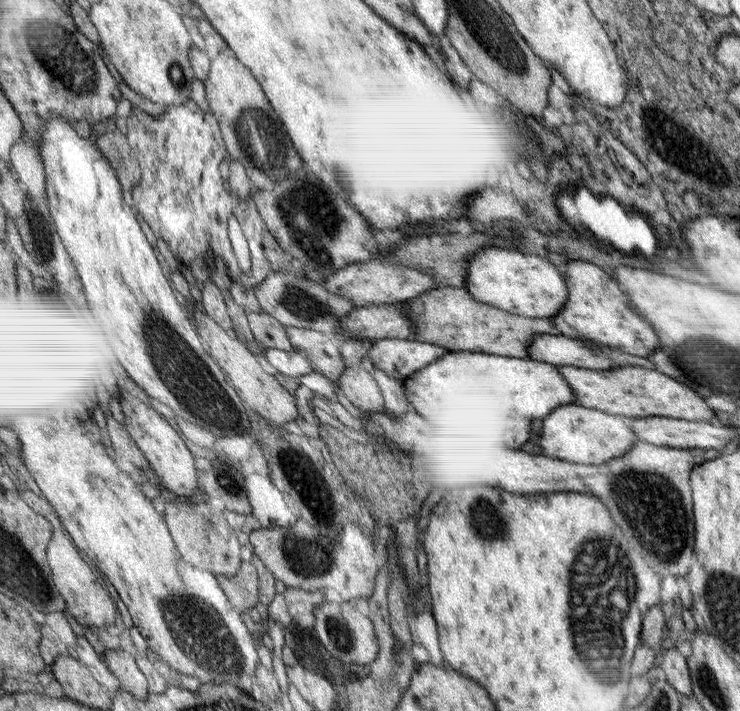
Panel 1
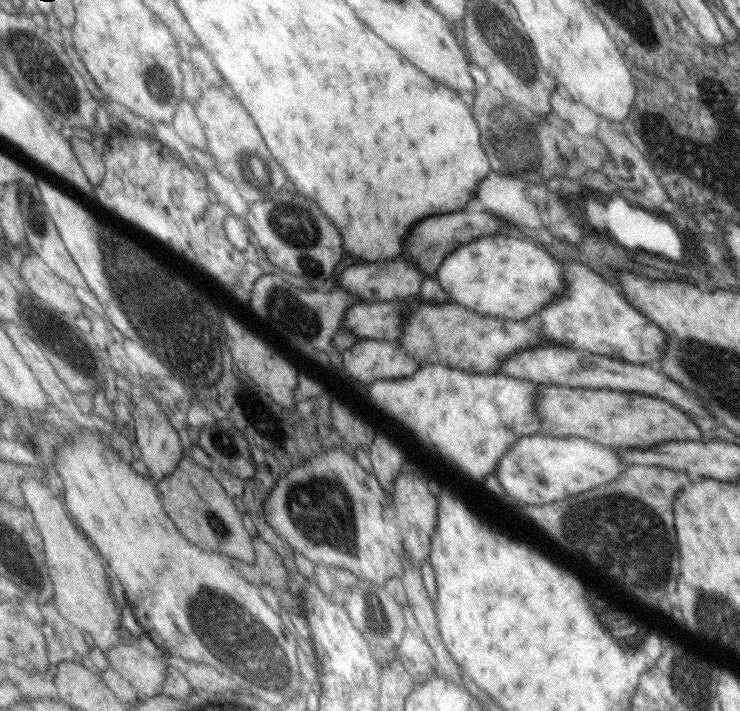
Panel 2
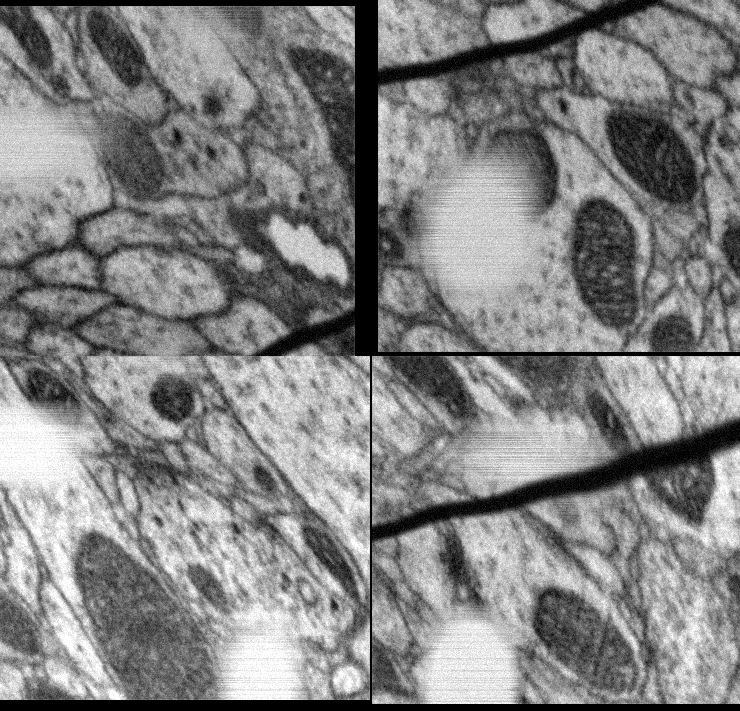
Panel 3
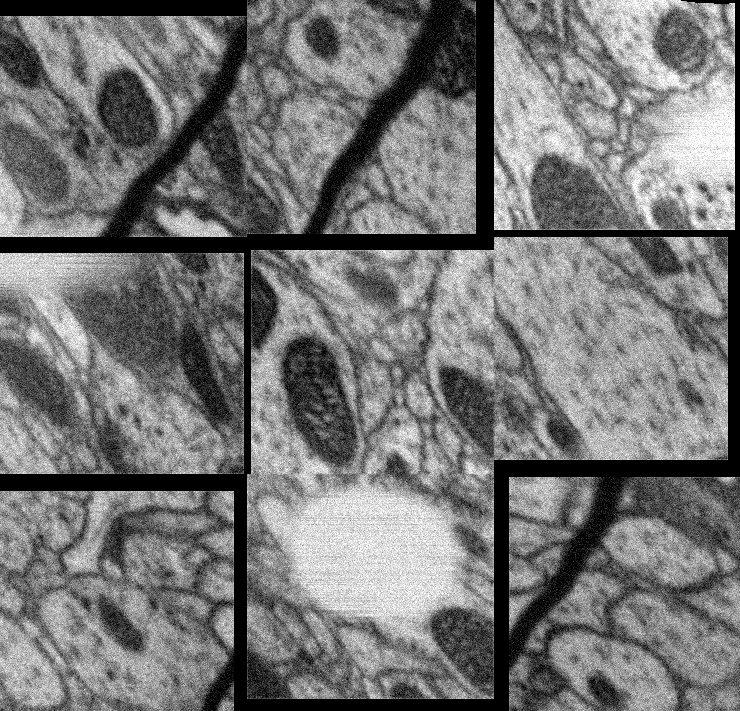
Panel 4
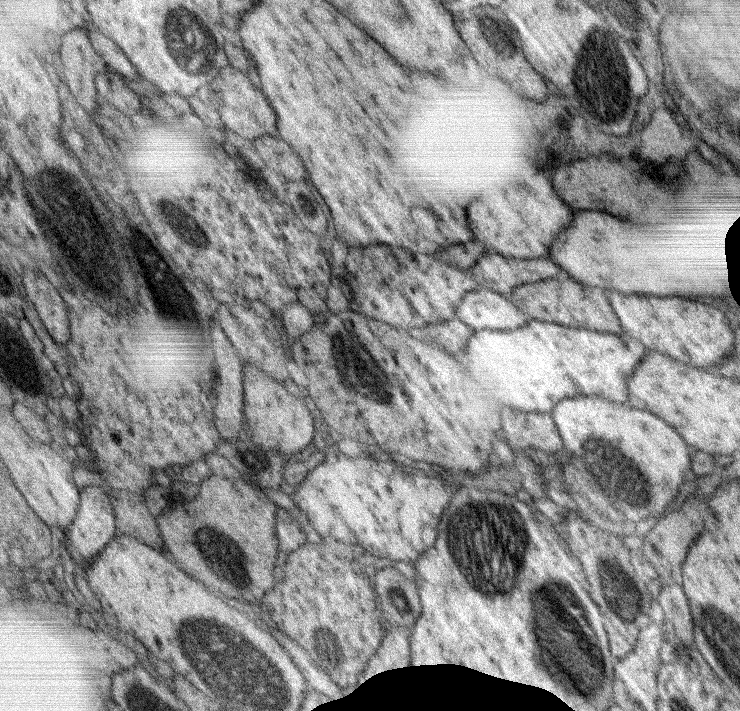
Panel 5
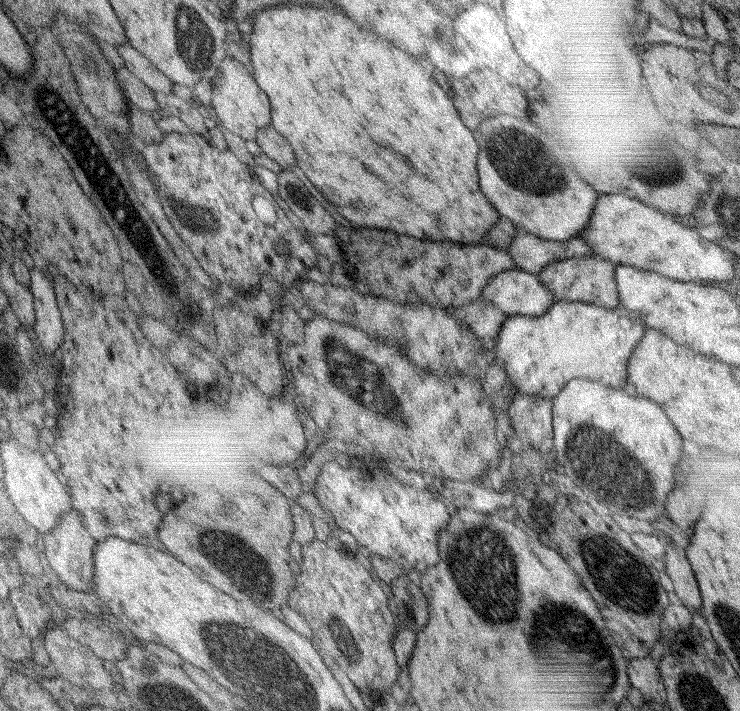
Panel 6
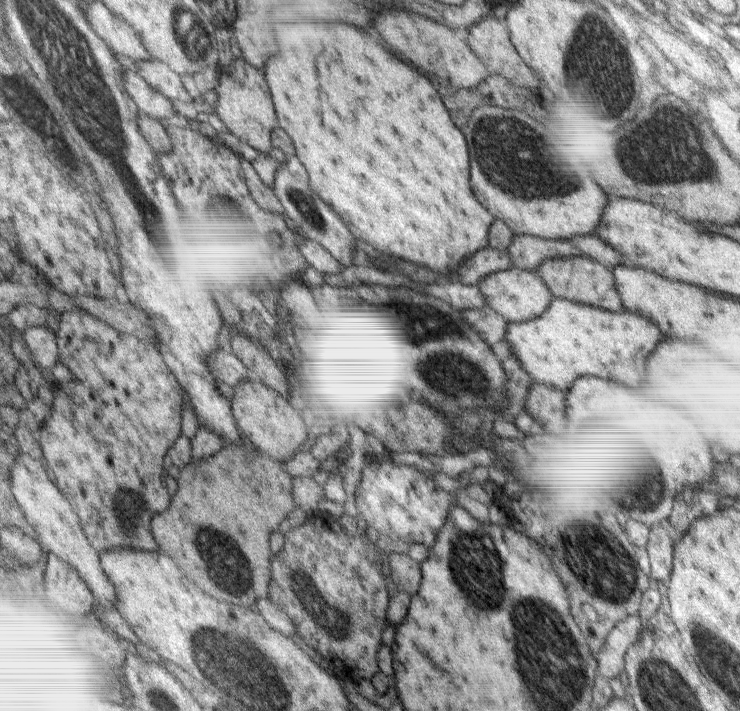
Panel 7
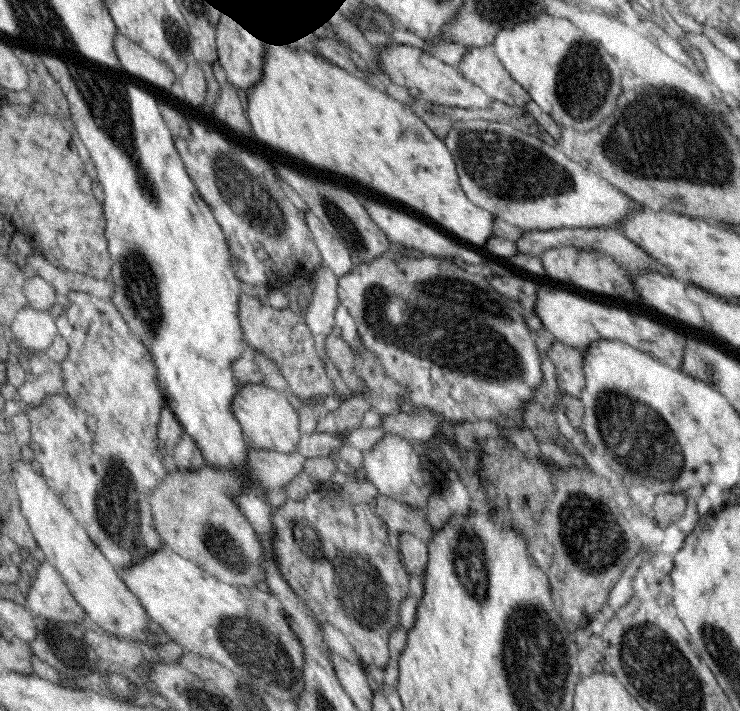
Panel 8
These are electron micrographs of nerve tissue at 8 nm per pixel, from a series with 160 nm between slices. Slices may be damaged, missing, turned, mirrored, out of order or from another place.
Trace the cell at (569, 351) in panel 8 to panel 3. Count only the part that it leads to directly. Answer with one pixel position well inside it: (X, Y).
(527, 68)

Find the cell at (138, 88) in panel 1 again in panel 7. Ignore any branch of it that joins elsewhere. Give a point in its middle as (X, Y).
(152, 0)

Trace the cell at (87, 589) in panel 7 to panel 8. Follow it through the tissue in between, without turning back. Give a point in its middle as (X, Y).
(51, 597)

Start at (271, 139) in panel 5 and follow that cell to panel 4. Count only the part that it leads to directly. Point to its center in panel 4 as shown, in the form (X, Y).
(513, 384)

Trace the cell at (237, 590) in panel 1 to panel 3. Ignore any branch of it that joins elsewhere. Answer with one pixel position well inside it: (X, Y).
(627, 536)

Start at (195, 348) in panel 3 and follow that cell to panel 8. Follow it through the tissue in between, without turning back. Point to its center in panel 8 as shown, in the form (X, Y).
(570, 270)

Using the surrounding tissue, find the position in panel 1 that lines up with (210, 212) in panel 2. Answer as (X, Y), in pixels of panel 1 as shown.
(219, 186)

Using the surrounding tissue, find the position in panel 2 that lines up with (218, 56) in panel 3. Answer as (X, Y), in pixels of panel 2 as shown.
(608, 59)

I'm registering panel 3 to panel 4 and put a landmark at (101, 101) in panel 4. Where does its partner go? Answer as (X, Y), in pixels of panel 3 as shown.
(195, 90)

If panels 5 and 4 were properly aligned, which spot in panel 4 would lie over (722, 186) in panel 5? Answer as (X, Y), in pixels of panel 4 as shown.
(210, 190)

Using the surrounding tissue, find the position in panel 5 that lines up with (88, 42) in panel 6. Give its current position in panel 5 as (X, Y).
(73, 41)

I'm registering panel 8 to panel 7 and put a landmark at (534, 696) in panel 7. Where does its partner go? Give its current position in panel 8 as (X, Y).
(531, 699)

